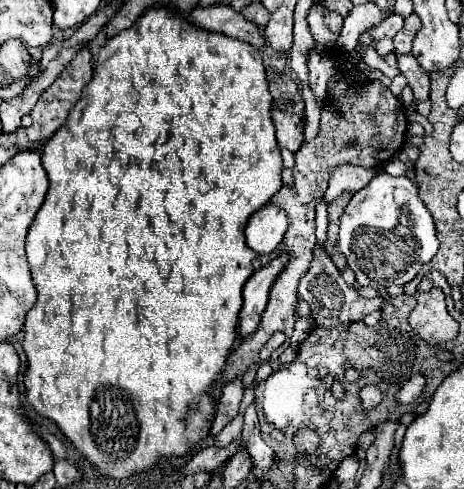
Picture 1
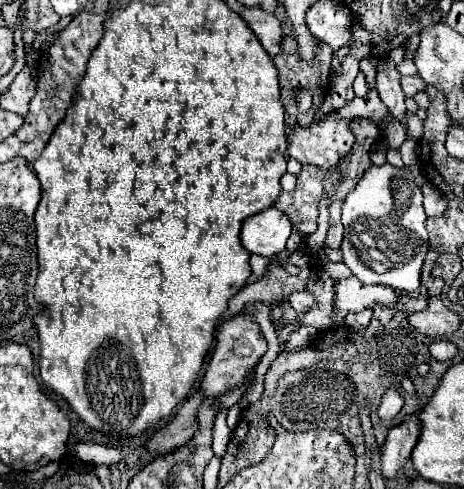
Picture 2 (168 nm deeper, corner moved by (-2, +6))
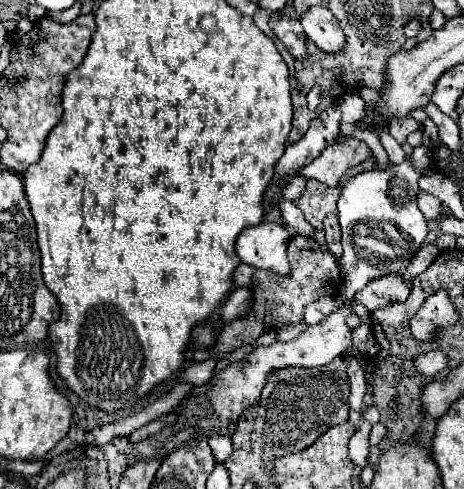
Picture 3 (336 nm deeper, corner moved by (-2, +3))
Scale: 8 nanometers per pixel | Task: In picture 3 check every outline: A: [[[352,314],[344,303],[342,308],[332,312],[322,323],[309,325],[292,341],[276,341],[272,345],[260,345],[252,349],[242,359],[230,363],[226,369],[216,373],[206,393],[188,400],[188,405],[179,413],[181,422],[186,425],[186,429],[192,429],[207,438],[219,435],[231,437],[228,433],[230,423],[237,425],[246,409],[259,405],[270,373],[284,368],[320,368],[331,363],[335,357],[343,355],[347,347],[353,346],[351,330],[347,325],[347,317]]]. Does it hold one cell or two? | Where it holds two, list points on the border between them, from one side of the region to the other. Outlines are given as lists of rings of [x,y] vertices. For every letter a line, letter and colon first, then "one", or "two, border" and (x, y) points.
A: one

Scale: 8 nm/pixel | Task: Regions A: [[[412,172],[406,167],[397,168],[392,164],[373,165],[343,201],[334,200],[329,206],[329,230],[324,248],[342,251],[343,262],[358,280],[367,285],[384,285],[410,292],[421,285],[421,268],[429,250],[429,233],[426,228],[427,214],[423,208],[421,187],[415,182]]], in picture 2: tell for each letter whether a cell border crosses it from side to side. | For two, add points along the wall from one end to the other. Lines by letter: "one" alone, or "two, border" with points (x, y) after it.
A: two, border (343, 201), (340, 209), (343, 238), (339, 249)

